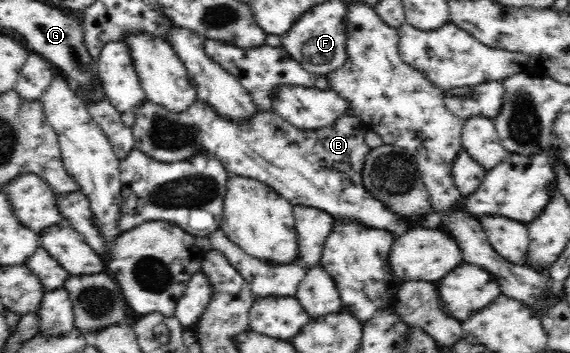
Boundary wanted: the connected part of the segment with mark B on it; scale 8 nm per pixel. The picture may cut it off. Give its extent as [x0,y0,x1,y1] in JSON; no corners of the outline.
[131,99,449,237]

